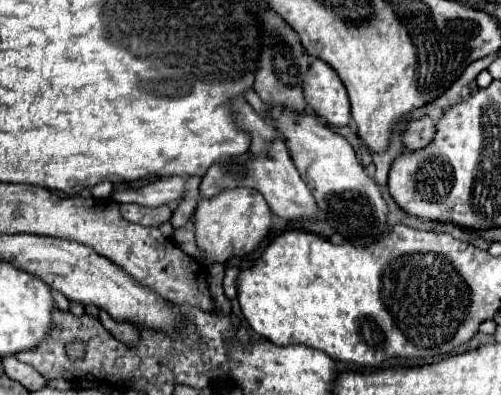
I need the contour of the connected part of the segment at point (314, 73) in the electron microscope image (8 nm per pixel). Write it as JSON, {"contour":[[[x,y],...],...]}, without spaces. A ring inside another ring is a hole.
{"contour":[[[315,59],[303,83],[307,105],[317,117],[333,127],[347,127],[351,121],[349,97],[339,75],[323,61]]]}

